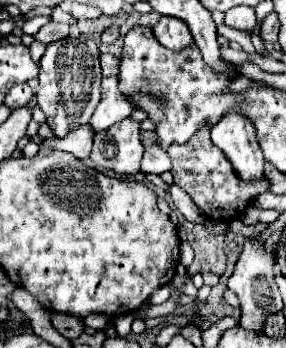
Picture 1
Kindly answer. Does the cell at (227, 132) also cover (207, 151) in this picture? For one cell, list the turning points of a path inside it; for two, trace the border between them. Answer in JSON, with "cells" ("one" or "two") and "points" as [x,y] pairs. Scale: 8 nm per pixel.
{"cells":"two","points":[[211,127],[210,139],[225,153],[226,159],[230,160],[234,173],[238,175],[238,179],[241,179],[242,183],[256,182],[264,177]]}

